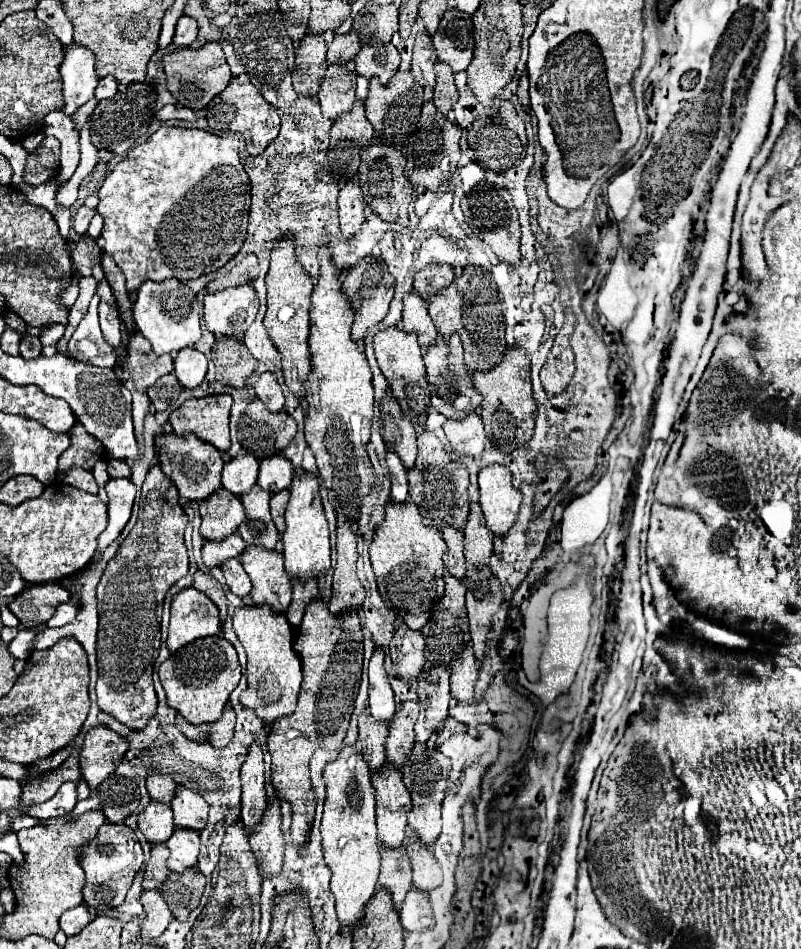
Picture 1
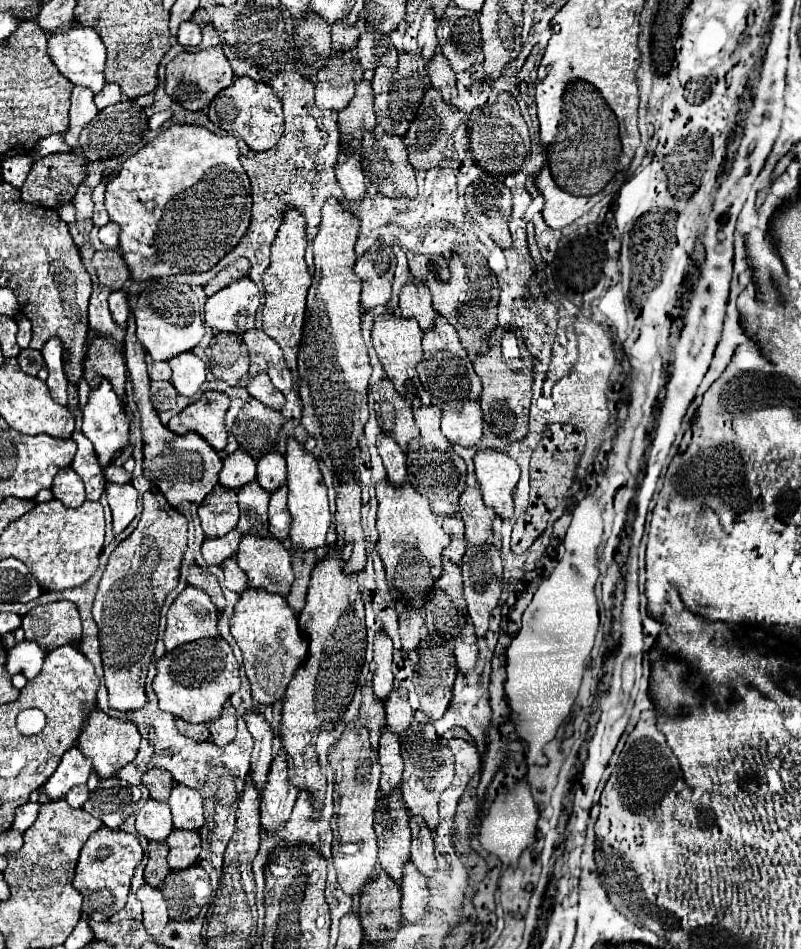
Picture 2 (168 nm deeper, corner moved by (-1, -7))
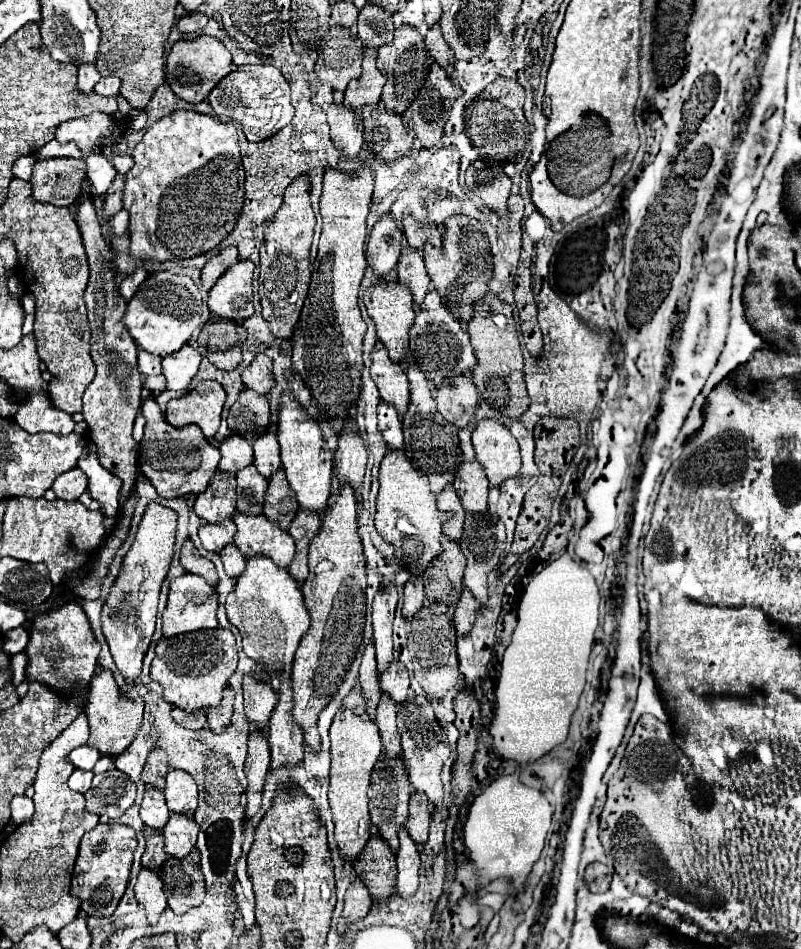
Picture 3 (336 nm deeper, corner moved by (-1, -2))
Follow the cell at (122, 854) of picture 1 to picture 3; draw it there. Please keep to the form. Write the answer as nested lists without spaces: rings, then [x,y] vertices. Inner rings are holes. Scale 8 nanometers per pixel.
[[[99,823],[95,829],[85,833],[79,845],[79,857],[75,861],[71,881],[71,895],[81,899],[81,911],[85,915],[107,917],[117,909],[129,883],[135,847],[137,847],[135,831],[121,823]]]

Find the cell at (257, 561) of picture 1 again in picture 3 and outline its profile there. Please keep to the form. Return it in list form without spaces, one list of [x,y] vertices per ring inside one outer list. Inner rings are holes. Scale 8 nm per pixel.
[[[237,511],[233,513],[233,523],[237,525],[233,541],[245,557],[261,553],[271,557],[281,567],[287,567],[293,561],[293,537],[277,523],[269,521],[265,515],[245,515]]]

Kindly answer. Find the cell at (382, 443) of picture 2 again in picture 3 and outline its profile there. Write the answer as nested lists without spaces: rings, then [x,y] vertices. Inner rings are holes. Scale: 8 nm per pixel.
[[[385,401],[379,403],[377,407],[379,415],[379,431],[391,449],[401,449],[403,447],[403,431],[401,431],[401,417],[397,409]]]

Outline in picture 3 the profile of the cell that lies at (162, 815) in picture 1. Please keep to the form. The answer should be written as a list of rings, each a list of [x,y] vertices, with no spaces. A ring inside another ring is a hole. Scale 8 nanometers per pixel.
[[[155,787],[145,789],[139,813],[147,827],[161,829],[165,825],[165,821],[169,819],[169,809],[165,805],[165,797],[163,797],[161,789],[155,789]]]

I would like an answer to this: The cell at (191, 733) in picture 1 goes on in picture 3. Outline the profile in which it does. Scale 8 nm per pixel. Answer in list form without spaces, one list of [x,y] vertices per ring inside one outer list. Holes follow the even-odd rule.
[[[173,707],[171,711],[175,723],[179,723],[181,727],[185,729],[203,729],[207,725],[207,717],[205,717],[205,711],[203,709],[197,709],[197,711],[183,711],[183,709],[177,709]]]

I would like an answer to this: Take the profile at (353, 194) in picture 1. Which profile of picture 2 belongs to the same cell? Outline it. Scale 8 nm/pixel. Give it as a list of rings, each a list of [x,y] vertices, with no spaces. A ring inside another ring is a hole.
[[[357,152],[353,154],[339,155],[337,170],[335,170],[337,182],[345,194],[345,200],[349,202],[361,202],[365,198],[367,186],[361,166],[361,156]]]

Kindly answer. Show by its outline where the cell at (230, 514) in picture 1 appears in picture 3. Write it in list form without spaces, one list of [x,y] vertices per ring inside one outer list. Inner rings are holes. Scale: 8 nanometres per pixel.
[[[217,471],[209,487],[197,495],[195,499],[195,513],[205,519],[207,523],[219,523],[235,513],[235,475]]]

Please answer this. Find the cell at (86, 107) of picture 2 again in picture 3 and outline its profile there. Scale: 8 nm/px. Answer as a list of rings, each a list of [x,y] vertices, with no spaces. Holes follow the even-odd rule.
[[[79,65],[79,91],[83,93],[91,93],[93,85],[101,79],[101,75],[97,73],[95,65]]]

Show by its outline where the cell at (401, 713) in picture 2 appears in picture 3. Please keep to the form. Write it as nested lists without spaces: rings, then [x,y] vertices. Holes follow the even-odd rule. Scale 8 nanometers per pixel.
[[[391,661],[389,667],[383,673],[379,673],[379,683],[381,683],[381,689],[393,697],[393,701],[397,703],[405,701],[409,691],[407,667],[399,661]]]

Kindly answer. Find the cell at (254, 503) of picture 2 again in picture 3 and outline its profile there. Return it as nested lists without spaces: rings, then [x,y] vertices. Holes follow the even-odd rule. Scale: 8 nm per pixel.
[[[249,465],[237,473],[237,511],[259,515],[261,503],[265,499],[267,479],[259,475],[255,465]]]

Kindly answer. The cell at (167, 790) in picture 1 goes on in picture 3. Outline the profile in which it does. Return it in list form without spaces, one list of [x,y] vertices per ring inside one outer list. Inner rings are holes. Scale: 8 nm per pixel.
[[[155,747],[147,761],[145,761],[145,767],[143,767],[143,773],[141,773],[141,779],[147,783],[147,785],[153,785],[157,789],[163,789],[165,787],[165,773],[167,773],[167,757],[163,753],[163,749]]]

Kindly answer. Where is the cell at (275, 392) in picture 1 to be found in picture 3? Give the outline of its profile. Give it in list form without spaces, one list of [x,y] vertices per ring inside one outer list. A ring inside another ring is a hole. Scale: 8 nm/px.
[[[257,353],[255,359],[251,361],[251,365],[241,373],[241,379],[245,383],[245,387],[267,395],[271,391],[271,387],[275,385],[273,373],[271,373],[271,359],[265,353]]]

